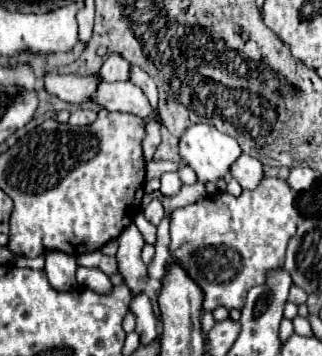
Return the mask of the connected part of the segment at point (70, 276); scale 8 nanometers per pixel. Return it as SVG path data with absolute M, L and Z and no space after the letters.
M48 251L44 255L46 265L44 273L48 275L48 283L58 291L76 289L76 257L62 251Z

